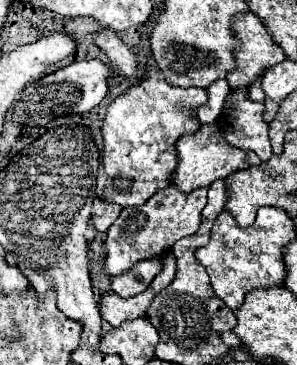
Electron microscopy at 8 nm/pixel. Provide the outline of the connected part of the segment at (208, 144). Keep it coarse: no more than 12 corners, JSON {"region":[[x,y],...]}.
{"region":[[216,123],[176,143],[184,193],[262,163]]}

